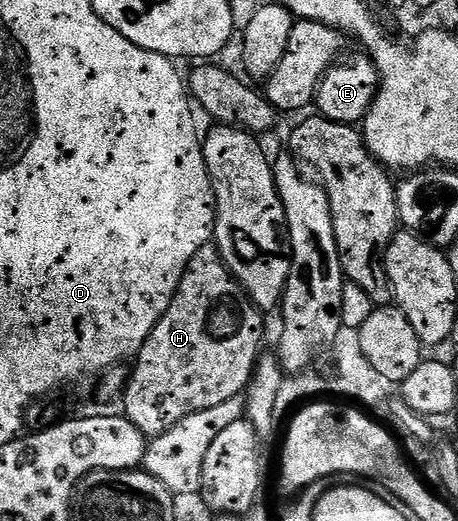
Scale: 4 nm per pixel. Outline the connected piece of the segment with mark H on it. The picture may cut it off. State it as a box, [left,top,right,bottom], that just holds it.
[122,246,264,438]

